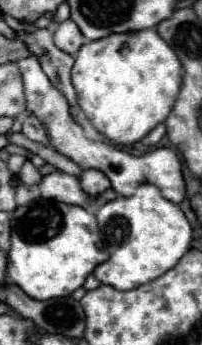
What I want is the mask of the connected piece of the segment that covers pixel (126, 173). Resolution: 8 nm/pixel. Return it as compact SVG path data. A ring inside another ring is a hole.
M24 58L16 62L20 72L22 72L22 82L24 82L24 96L26 96L26 104L28 110L44 124L46 134L50 138L50 144L64 156L68 156L70 160L74 160L80 168L96 168L102 170L110 182L112 188L120 194L120 196L128 196L134 194L136 186L148 182L160 188L162 196L174 204L180 204L186 196L186 184L184 184L184 176L182 176L182 162L178 160L178 156L170 150L170 148L156 148L144 156L132 156L128 152L118 150L112 144L106 144L102 140L90 140L84 136L84 130L80 124L76 124L70 116L70 106L64 98L64 94L60 94L52 82L48 80L48 76L42 72L40 62L36 58Z

